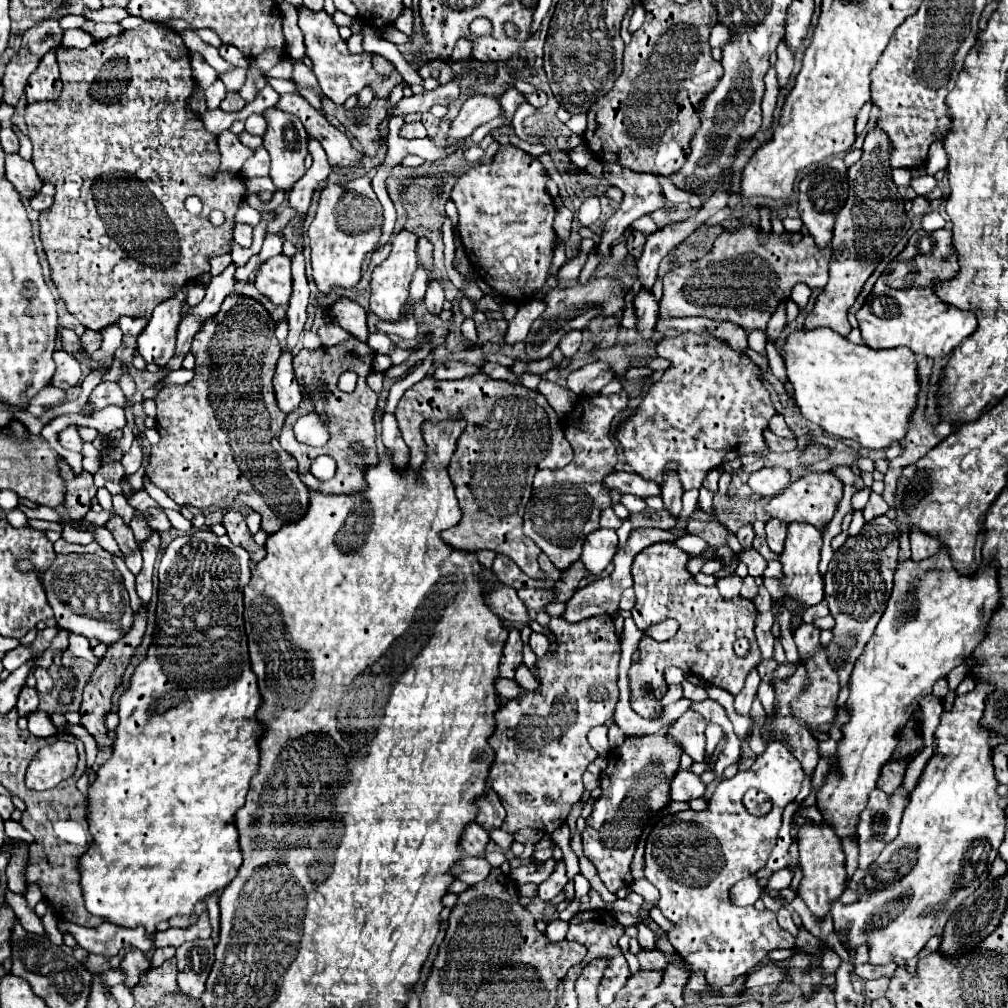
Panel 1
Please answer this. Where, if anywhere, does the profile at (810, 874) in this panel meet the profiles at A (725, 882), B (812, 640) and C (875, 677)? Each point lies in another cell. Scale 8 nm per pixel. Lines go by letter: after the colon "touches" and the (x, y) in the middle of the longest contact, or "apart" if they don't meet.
A: apart
B: apart
C: touches (832, 829)

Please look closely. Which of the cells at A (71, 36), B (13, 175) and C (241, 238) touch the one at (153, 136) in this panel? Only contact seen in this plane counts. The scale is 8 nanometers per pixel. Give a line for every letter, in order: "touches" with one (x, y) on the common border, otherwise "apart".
A: touches (77, 48)
B: touches (37, 172)
C: touches (232, 232)

